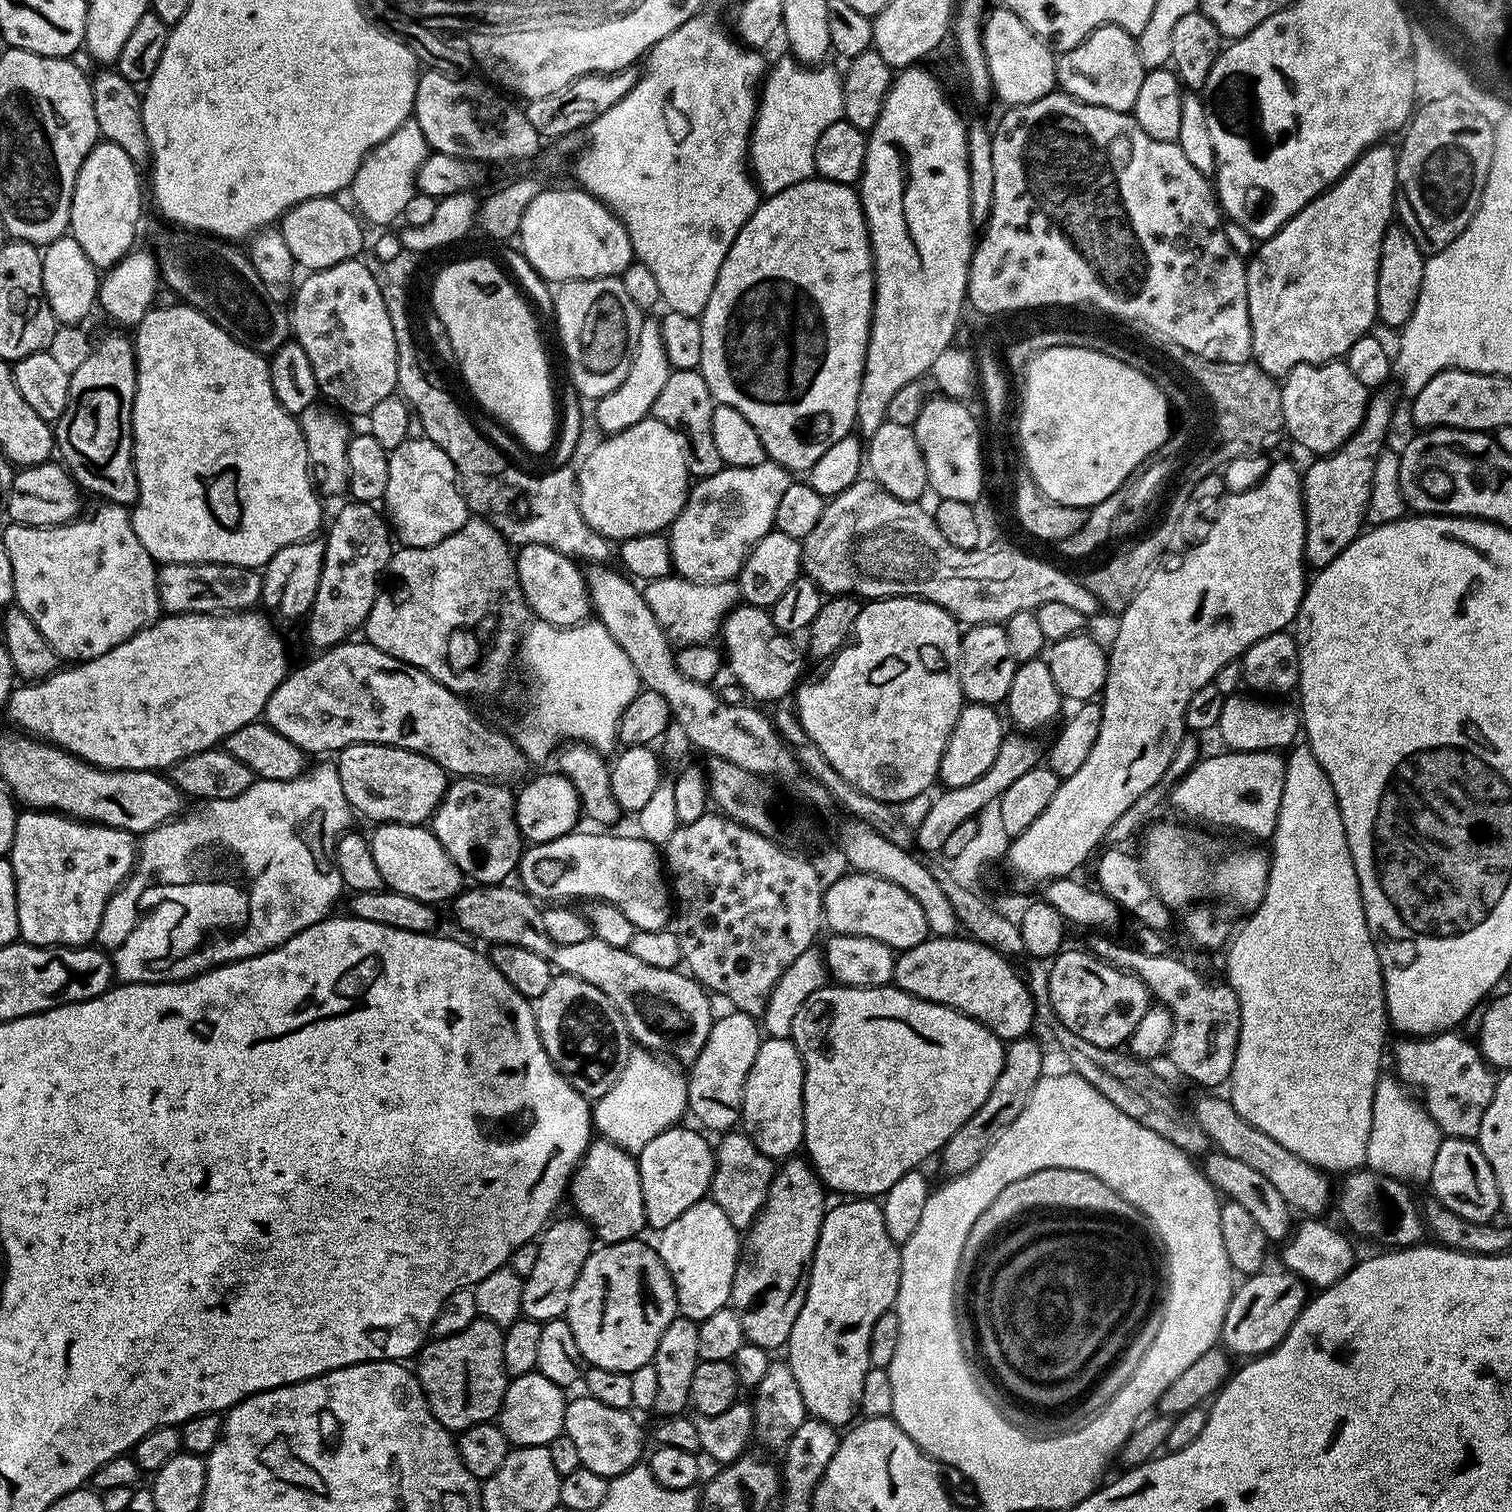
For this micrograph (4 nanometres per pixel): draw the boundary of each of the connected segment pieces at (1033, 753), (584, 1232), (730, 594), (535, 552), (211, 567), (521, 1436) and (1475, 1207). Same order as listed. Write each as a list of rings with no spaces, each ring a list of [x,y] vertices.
[[[1012,730],[1005,735],[1002,746],[998,746],[998,754],[994,757],[990,770],[986,770],[986,774],[982,774],[982,778],[978,778],[974,782],[970,782],[970,786],[962,786],[961,788],[944,788],[941,796],[938,794],[932,796],[932,805],[927,811],[926,818],[922,824],[914,830],[914,844],[921,853],[937,852],[943,853],[946,841],[950,839],[952,833],[957,826],[962,826],[962,822],[967,820],[976,820],[979,812],[983,808],[988,808],[999,801],[1002,794],[1006,794],[1006,790],[1010,790],[1010,786],[1016,779],[1022,778],[1022,774],[1026,774],[1026,770],[1037,767],[1042,760],[1042,748],[1040,752],[1040,744],[1031,735],[1025,734],[1019,730]]]
[[[553,1219],[538,1240],[538,1262],[523,1281],[521,1313],[529,1320],[558,1320],[567,1313],[568,1295],[586,1258],[594,1251],[594,1233],[583,1220]]]
[[[669,574],[661,580],[647,581],[642,591],[669,641],[680,646],[709,643],[713,639],[711,636],[721,631],[724,617],[741,603],[739,583],[731,580],[701,584],[698,580],[686,580],[679,574]]]
[[[521,544],[515,553],[518,582],[522,586],[522,594],[526,598],[531,615],[536,620],[545,620],[559,628],[569,628],[572,624],[579,624],[590,616],[590,601],[588,598],[588,583],[584,580],[584,572],[577,561],[570,556],[563,556],[558,550],[550,546],[537,544]]]
[[[174,562],[156,569],[156,593],[161,609],[169,616],[247,612],[261,603],[262,576],[255,568],[218,562]]]
[[[527,1372],[509,1379],[498,1417],[499,1426],[506,1434],[509,1445],[525,1448],[552,1444],[564,1431],[565,1403],[565,1389],[550,1382],[550,1378],[541,1372]]]
[[[1444,1138],[1434,1157],[1431,1184],[1431,1195],[1446,1206],[1446,1210],[1454,1210],[1454,1214],[1470,1222],[1489,1222],[1495,1217],[1492,1216],[1495,1212],[1497,1215],[1501,1211],[1494,1170],[1490,1170],[1490,1162],[1486,1162],[1476,1140]]]

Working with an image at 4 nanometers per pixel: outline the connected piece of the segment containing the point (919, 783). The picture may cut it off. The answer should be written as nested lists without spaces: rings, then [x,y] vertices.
[[[888,596],[884,600],[869,600],[861,607],[858,614],[858,622],[854,626],[852,635],[847,644],[832,657],[828,668],[817,680],[805,679],[797,687],[794,693],[796,708],[794,715],[799,720],[802,730],[810,738],[814,738],[814,746],[822,750],[826,762],[850,782],[862,794],[870,794],[870,798],[878,798],[882,802],[893,806],[902,805],[907,799],[915,795],[922,795],[929,791],[931,784],[937,783],[940,774],[940,763],[944,752],[948,748],[948,739],[958,722],[958,714],[964,707],[964,691],[960,685],[960,642],[962,639],[962,628],[955,616],[952,616],[945,608],[932,604],[929,600],[915,600],[912,596]]]

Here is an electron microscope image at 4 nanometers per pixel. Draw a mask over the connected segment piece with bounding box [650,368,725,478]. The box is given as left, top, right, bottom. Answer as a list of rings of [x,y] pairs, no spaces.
[[[691,368],[672,371],[670,378],[666,378],[666,387],[658,393],[658,402],[654,402],[650,413],[651,419],[666,422],[666,426],[670,426],[670,430],[674,430],[678,438],[684,442],[686,466],[689,477],[692,478],[713,476],[725,467],[724,459],[714,446],[714,434],[710,423],[713,407],[714,401],[706,386],[706,378],[702,378],[697,369]]]

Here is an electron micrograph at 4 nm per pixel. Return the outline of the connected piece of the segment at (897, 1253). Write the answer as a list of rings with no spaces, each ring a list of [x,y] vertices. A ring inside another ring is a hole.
[[[848,1198],[824,1213],[818,1246],[810,1270],[810,1282],[802,1310],[794,1318],[794,1330],[786,1345],[786,1363],[794,1370],[798,1391],[809,1417],[827,1424],[848,1426],[857,1419],[862,1402],[862,1378],[869,1370],[870,1330],[896,1303],[900,1285],[901,1249],[886,1234],[883,1207],[872,1198]]]

